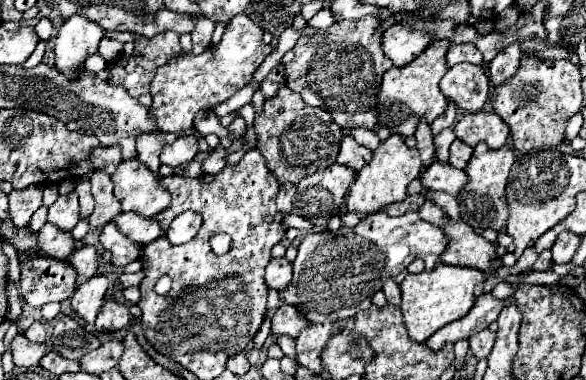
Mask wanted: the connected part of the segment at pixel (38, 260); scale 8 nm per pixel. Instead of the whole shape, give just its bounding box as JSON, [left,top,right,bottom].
[20,255,76,307]

